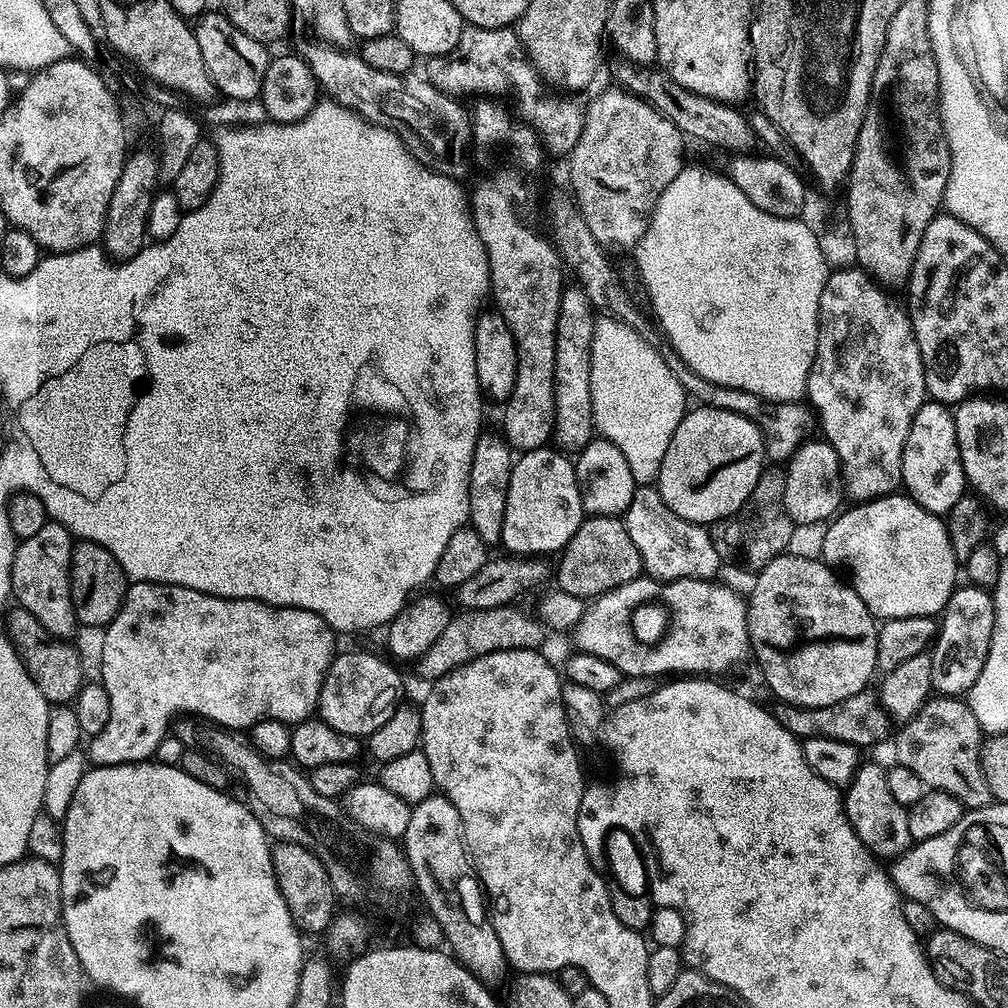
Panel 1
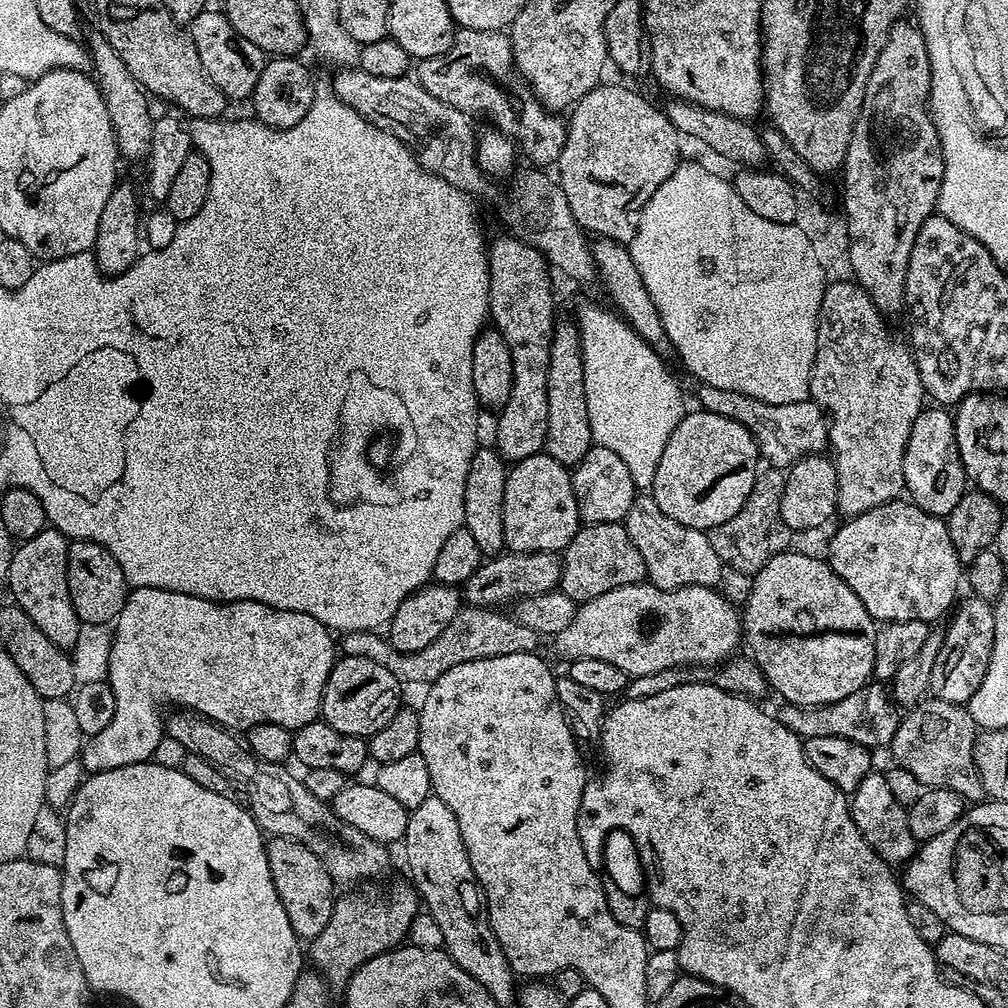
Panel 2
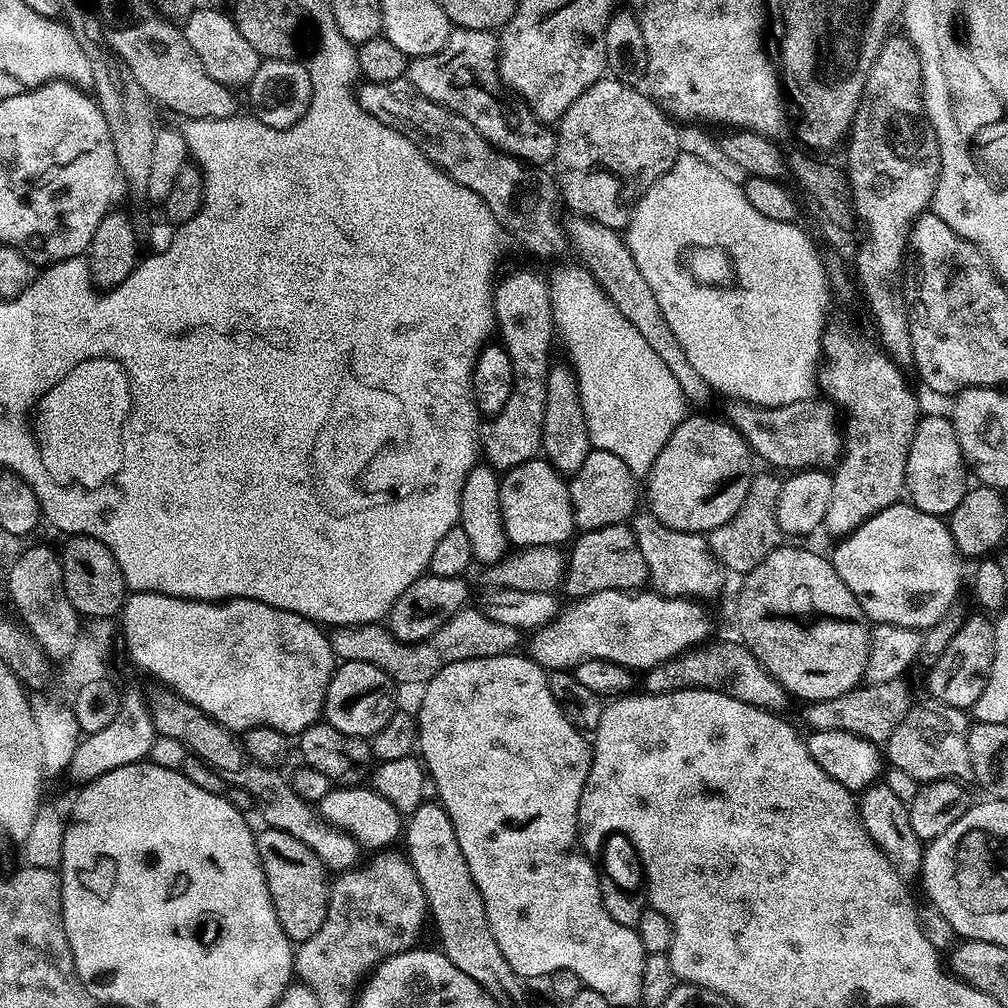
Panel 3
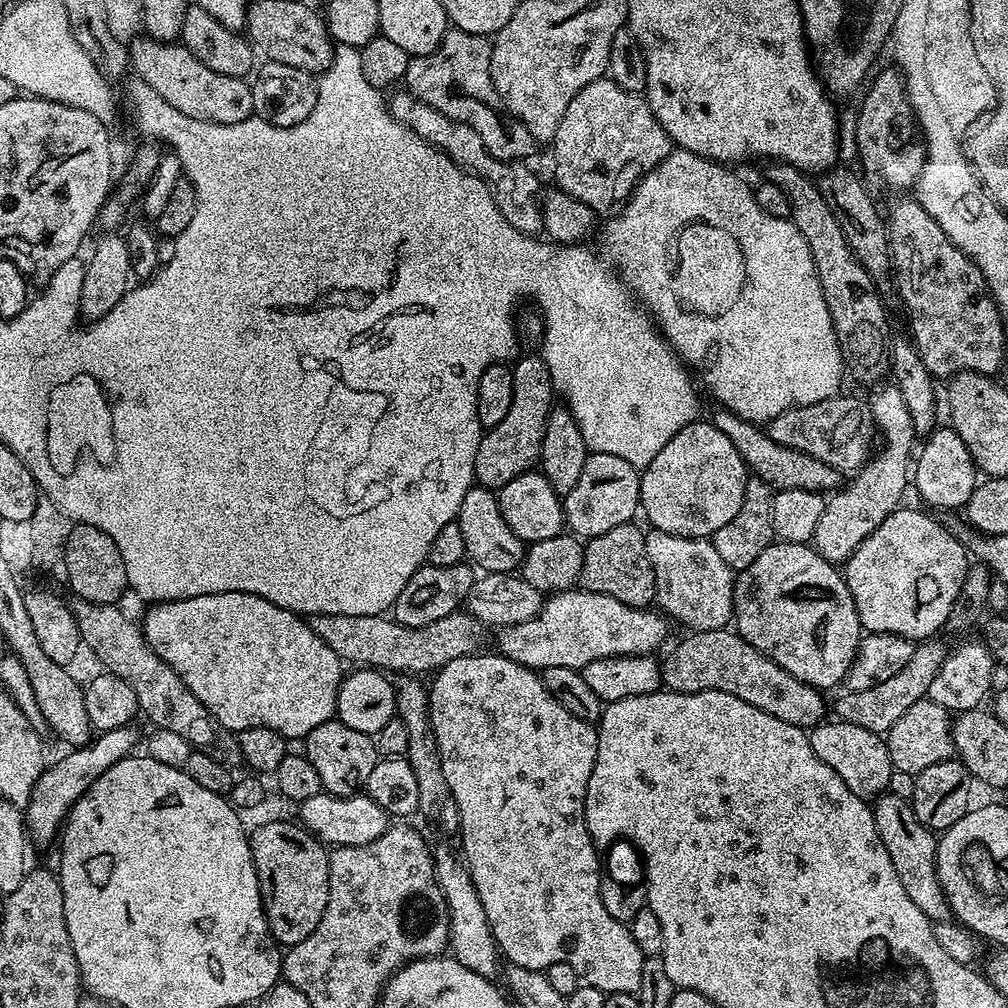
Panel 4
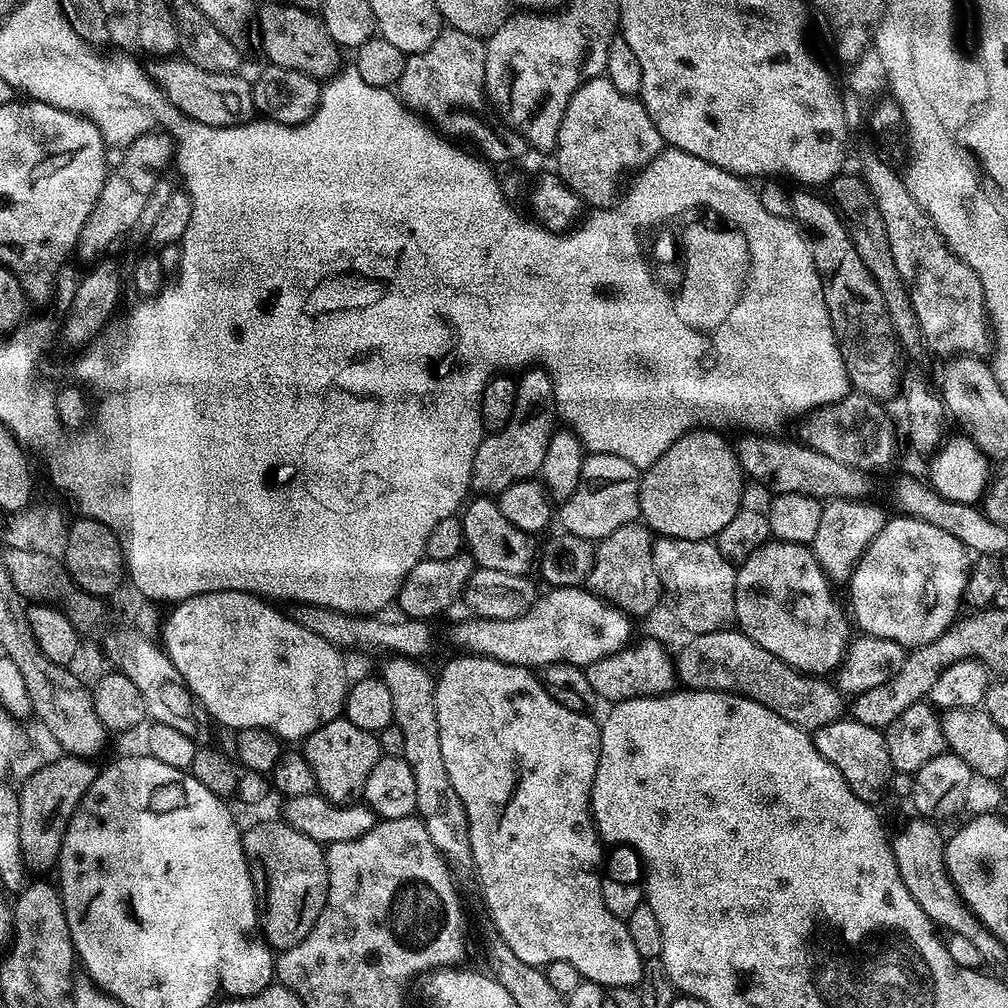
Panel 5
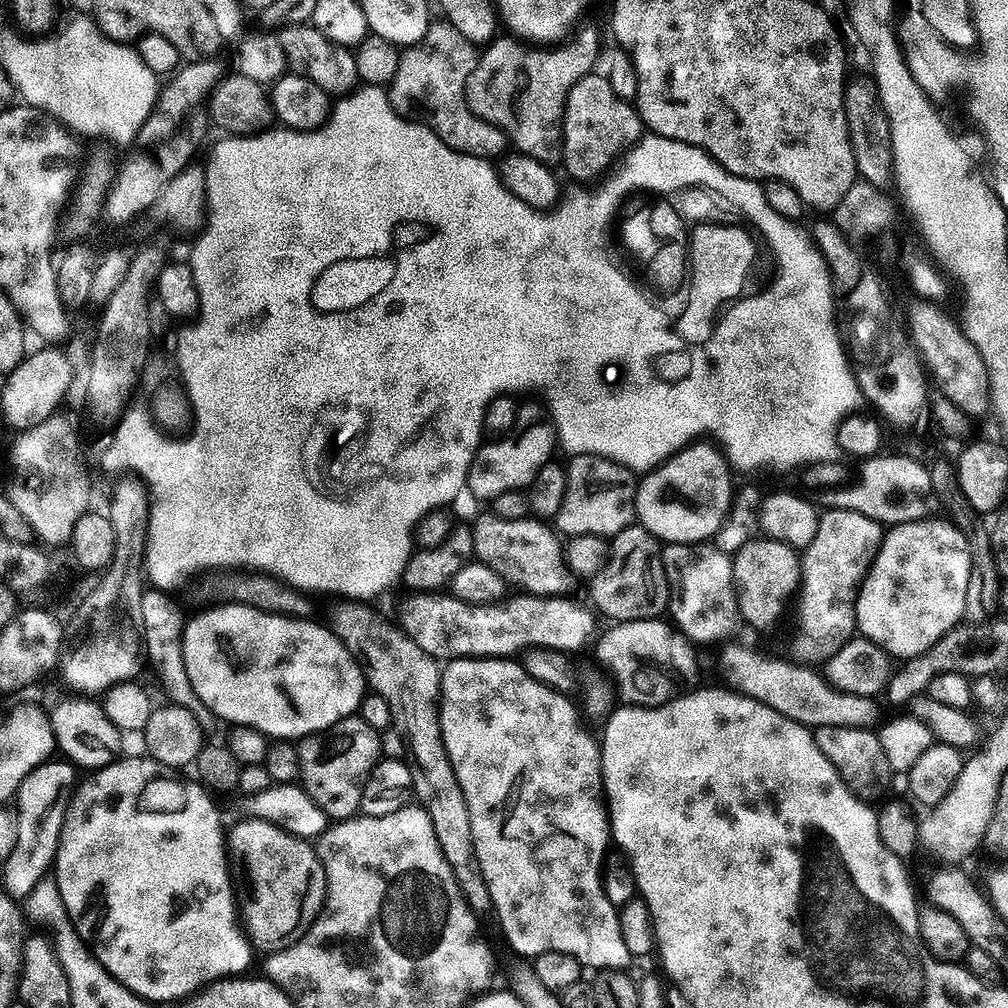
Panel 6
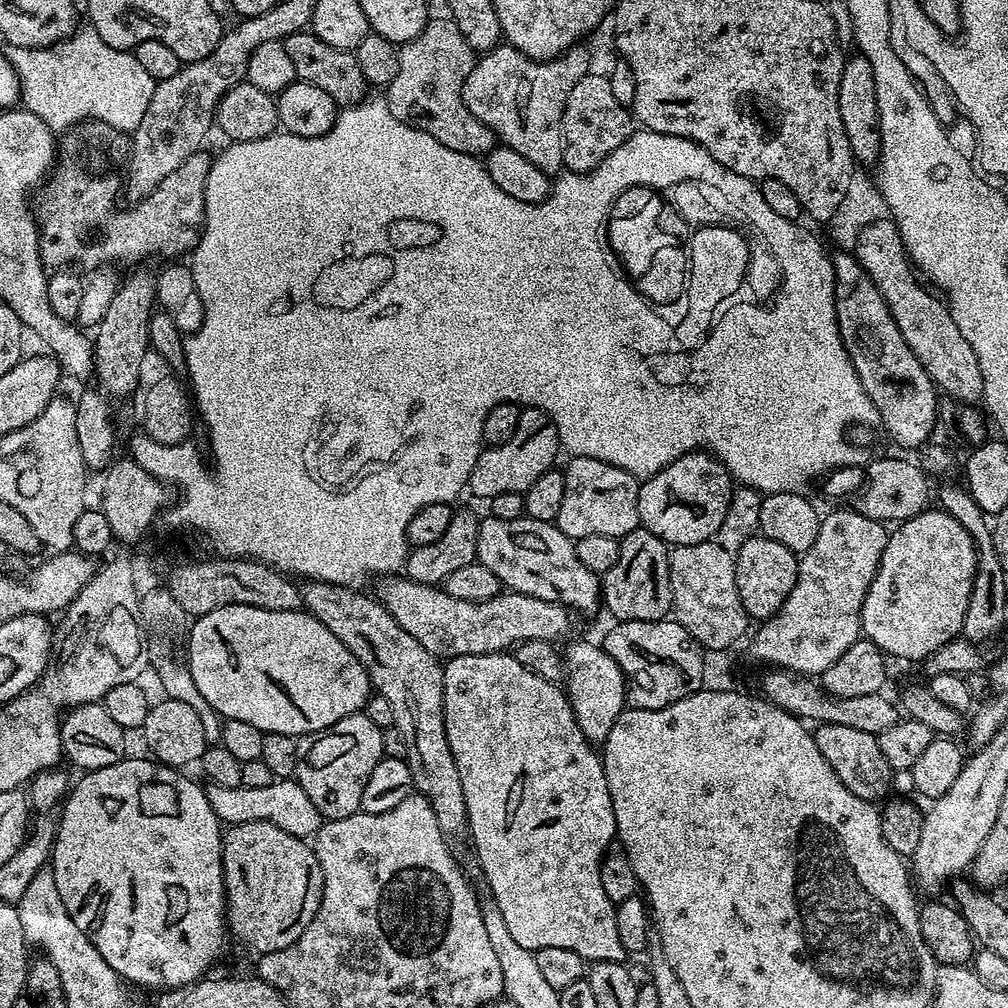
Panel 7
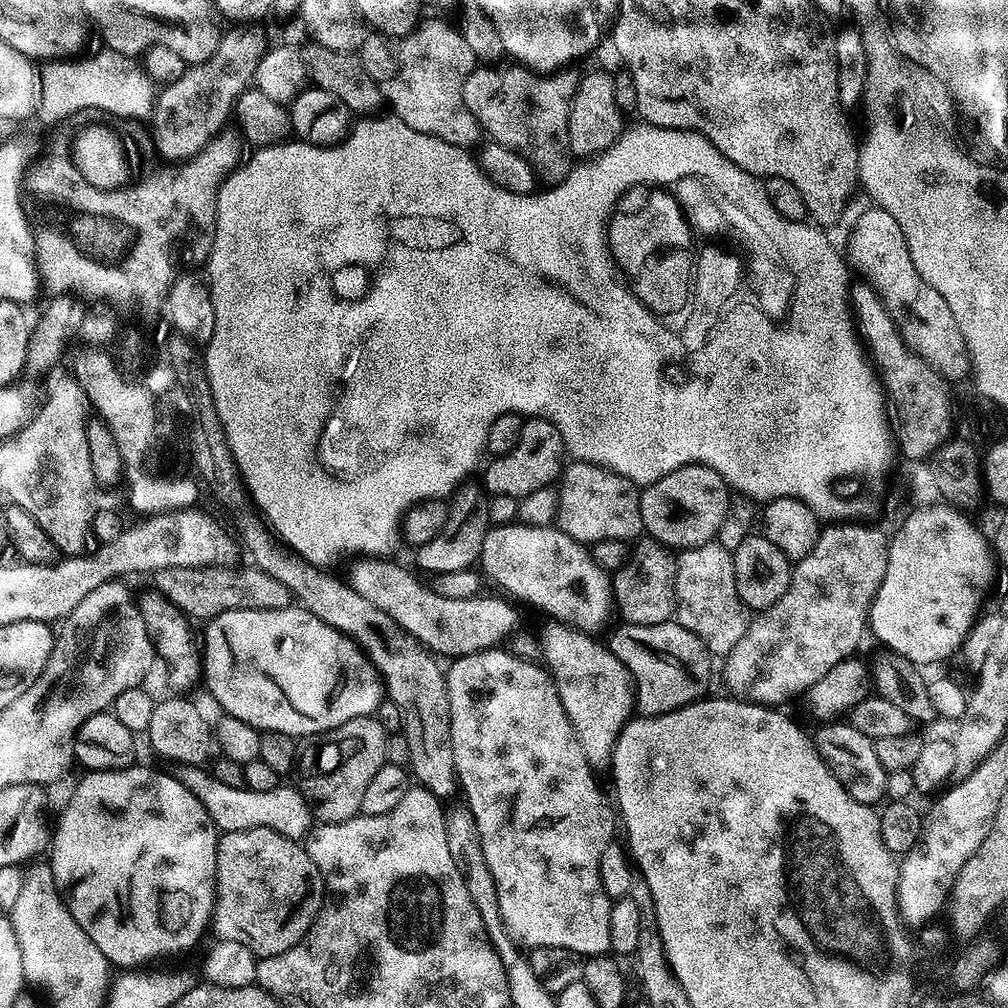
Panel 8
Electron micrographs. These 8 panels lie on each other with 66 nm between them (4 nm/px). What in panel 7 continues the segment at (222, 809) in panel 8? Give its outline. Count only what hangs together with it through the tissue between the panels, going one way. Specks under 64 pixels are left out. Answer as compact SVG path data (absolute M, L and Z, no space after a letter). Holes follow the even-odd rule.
M292 778L273 779L270 786L261 786L259 790L250 790L243 786L231 788L208 784L206 793L214 814L224 826L246 822L270 822L278 826L278 830L286 830L286 834L312 838L315 837L322 823L321 814L314 806L314 802L306 798L306 790L302 790L302 786Z

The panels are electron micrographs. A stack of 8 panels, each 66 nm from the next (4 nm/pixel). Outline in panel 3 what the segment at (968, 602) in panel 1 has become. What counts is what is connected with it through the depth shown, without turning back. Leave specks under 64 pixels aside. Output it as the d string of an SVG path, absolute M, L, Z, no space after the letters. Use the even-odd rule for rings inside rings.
M976 614L969 615L968 620L950 638L950 646L942 650L942 654L936 660L931 661L928 672L928 688L931 699L940 701L946 706L963 708L971 710L974 702L982 694L982 690L988 681L990 666L994 662L994 630L992 629L993 621L983 620Z

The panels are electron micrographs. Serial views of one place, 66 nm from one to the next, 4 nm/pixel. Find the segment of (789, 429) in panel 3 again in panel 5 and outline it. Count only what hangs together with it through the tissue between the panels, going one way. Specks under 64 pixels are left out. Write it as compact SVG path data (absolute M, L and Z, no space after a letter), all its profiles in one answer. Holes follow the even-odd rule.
M852 390L848 395L833 404L822 405L803 417L804 425L800 428L799 439L814 451L820 451L835 461L845 463L852 470L859 470L864 474L872 474L875 468L884 468L896 456L896 428L888 417L883 403L873 400L871 396Z

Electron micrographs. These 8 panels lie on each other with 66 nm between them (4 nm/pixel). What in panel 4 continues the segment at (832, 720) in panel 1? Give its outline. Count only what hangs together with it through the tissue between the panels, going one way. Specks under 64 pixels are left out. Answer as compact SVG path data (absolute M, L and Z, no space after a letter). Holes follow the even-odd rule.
M929 638L923 642L917 643L913 654L902 670L894 674L892 678L881 682L868 690L861 692L845 691L845 696L840 696L836 700L835 715L841 720L850 722L854 726L862 726L871 732L886 734L914 706L914 702L925 699L930 690L930 682L938 674L946 655L946 648L939 644L939 639Z

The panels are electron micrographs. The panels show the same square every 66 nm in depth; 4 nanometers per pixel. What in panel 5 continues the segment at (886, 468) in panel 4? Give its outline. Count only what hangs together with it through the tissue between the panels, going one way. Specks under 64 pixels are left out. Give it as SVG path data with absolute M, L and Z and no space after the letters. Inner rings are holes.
M856 498L848 500L829 500L824 504L822 518L818 523L818 532L814 535L810 547L816 555L820 569L829 581L851 581L856 563L864 557L870 542L884 529L886 515L874 504L859 504Z

